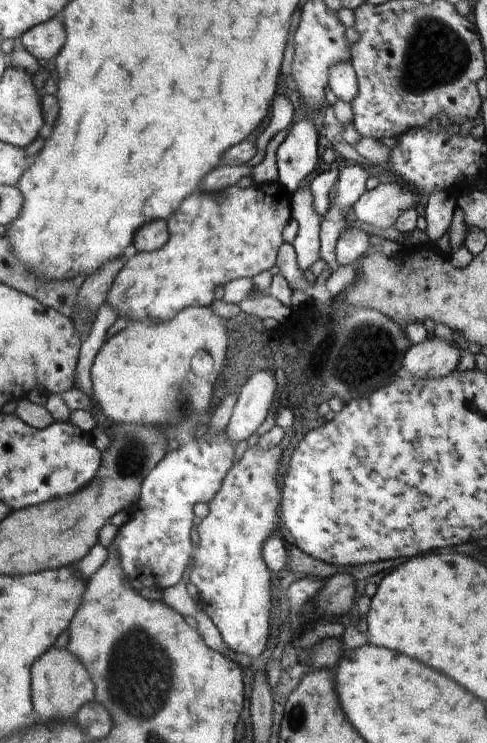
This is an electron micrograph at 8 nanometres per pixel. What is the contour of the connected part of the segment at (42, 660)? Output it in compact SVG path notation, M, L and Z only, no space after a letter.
M50 647L31 666L31 701L38 722L75 719L76 712L83 704L95 700L95 684L81 660L66 647Z

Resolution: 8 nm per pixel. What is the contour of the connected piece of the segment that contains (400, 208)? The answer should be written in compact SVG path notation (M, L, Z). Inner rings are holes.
M380 183L376 188L364 191L353 204L354 212L362 222L378 228L393 225L402 212L415 209L420 192L395 183Z

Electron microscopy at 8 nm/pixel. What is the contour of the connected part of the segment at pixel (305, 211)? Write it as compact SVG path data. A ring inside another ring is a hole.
M309 186L298 187L293 192L291 207L292 220L299 224L292 243L297 256L298 271L303 273L310 270L310 266L321 258L319 243L321 216L314 210L314 195Z

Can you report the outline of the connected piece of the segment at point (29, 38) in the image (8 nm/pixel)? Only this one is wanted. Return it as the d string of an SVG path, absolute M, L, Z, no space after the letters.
M54 17L33 26L21 36L24 48L38 60L56 58L64 42L66 42L64 24Z

